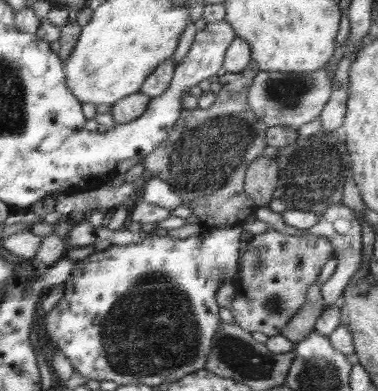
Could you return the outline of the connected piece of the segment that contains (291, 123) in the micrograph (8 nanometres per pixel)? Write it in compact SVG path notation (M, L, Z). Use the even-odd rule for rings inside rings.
M332 59L321 70L312 73L294 73L293 71L262 71L259 70L258 79L254 78L254 87L250 88L250 107L270 123L270 127L286 126L298 130L301 125L321 115L321 111L332 97L332 84L328 76L328 69L338 64L338 59Z

